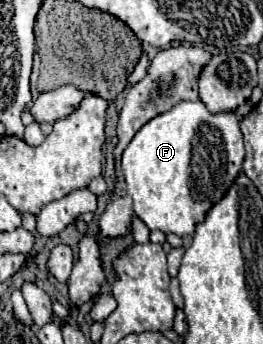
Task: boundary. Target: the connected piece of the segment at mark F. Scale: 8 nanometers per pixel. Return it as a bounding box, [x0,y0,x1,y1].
[122,101,244,237]

